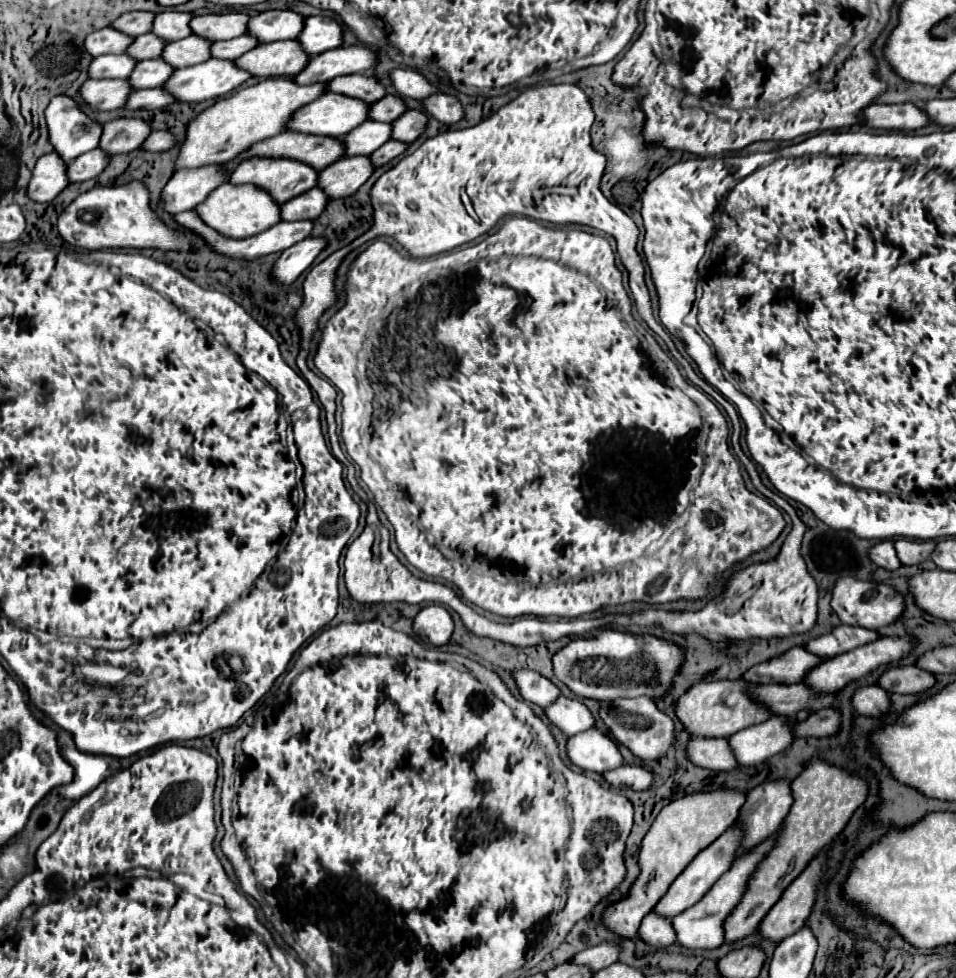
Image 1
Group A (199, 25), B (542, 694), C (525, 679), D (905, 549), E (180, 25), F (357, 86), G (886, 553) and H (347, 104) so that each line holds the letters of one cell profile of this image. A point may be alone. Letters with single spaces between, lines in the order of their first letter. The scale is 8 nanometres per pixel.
A
B C
D
E
F
G
H

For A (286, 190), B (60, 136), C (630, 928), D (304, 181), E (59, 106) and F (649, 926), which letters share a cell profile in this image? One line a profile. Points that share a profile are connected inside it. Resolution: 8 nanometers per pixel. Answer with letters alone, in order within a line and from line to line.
A D
B E
C
F

